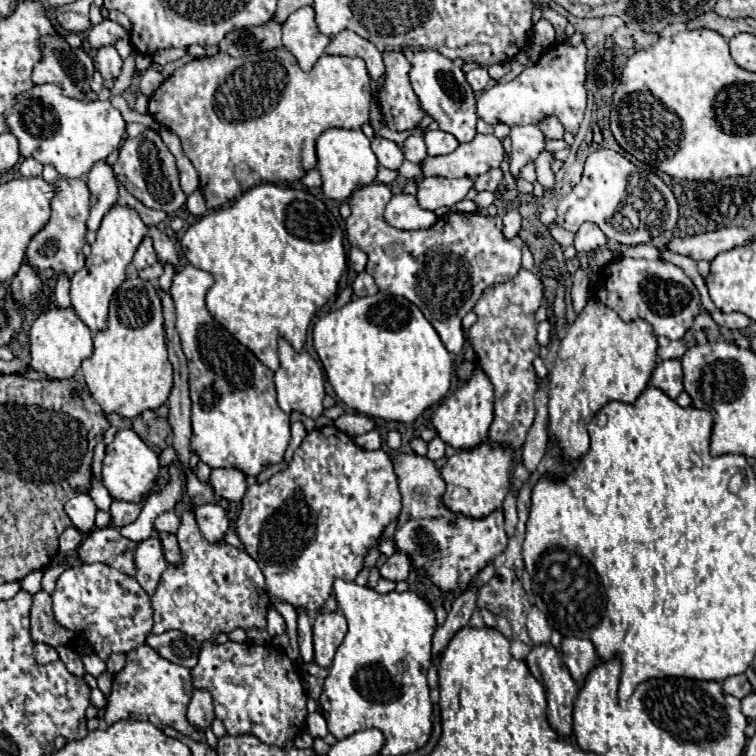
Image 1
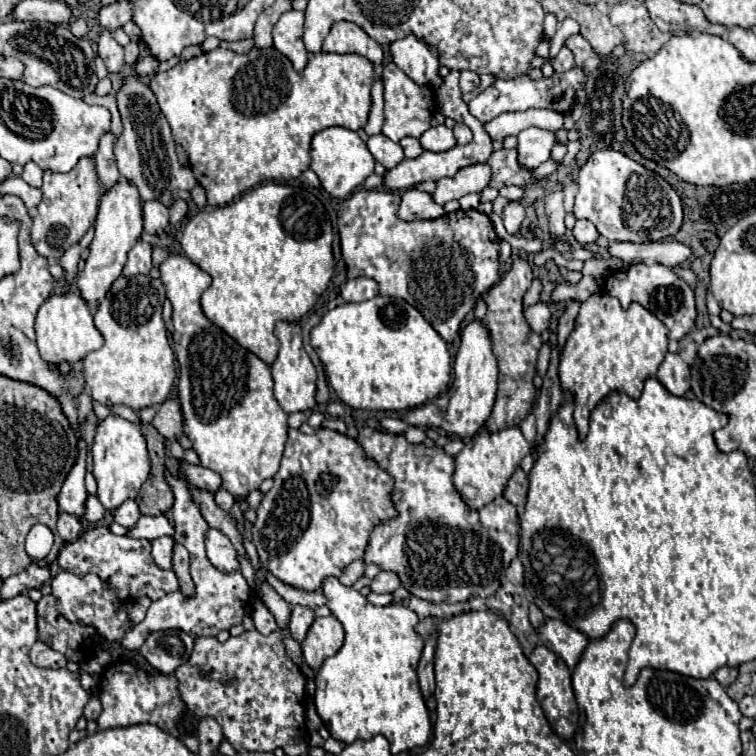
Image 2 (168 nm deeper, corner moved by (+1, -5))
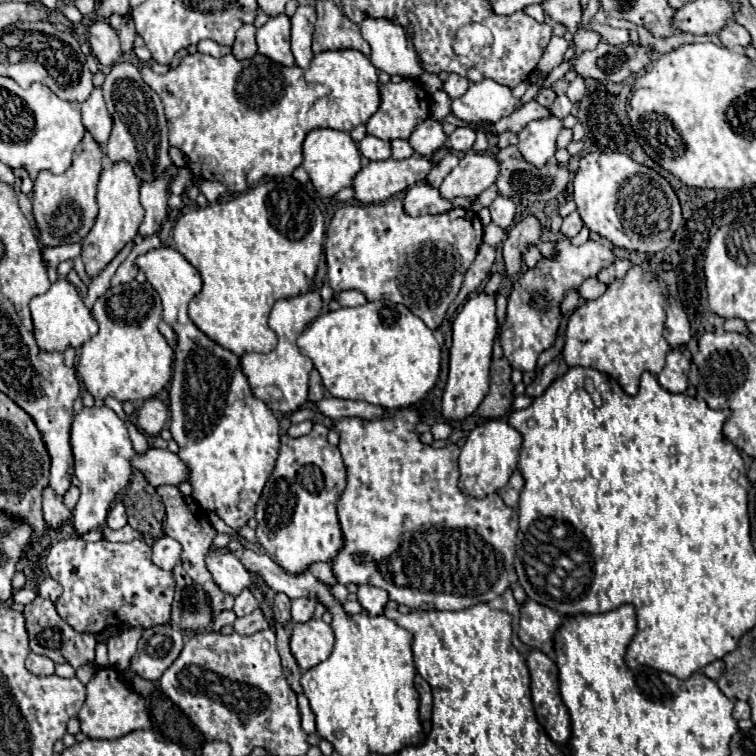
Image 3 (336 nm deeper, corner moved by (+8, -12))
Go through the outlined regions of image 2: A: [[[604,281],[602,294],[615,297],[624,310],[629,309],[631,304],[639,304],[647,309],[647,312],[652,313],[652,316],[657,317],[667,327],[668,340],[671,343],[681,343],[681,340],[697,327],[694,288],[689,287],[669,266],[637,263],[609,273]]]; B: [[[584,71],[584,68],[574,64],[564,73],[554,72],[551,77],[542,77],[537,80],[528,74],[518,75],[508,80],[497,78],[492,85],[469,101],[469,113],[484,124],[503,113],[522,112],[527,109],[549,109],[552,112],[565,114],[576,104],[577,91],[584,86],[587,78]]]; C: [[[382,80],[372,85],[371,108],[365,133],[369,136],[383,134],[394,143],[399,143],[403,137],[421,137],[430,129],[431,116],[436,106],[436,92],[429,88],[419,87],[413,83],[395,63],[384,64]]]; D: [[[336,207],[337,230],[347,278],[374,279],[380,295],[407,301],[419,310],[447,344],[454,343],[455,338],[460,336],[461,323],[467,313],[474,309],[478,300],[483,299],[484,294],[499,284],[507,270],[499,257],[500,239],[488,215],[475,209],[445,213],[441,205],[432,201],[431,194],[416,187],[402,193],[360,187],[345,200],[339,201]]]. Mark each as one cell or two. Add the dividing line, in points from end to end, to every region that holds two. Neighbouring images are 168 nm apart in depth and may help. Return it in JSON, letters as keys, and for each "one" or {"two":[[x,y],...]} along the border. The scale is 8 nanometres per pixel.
{"A":"one","B":"one","C":{"two":[[382,80],[383,107],[382,133]]},"D":{"two":[[400,193],[396,214],[401,221],[433,219],[446,213]]}}

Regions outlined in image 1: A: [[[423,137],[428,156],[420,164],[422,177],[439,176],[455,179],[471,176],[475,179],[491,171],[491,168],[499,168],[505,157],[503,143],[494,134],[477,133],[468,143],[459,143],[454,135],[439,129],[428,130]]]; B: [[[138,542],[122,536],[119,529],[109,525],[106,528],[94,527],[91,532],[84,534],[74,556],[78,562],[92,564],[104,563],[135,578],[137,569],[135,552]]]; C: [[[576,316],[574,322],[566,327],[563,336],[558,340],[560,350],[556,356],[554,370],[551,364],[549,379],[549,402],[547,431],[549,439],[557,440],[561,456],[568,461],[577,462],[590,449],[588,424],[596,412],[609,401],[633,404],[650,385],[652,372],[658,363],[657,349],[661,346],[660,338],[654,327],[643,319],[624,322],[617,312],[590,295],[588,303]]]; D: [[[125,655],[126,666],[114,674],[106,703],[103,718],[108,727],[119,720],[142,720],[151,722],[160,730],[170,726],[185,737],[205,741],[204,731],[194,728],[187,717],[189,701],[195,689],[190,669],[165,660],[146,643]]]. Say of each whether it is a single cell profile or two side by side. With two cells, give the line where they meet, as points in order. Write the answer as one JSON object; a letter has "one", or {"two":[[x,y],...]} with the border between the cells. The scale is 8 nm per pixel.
{"A":{"two":[[459,143],[448,153],[428,155]]},"B":"one","C":"one","D":"one"}

